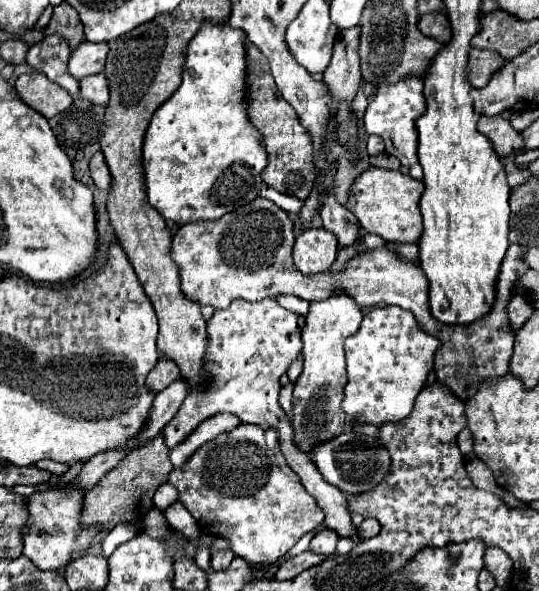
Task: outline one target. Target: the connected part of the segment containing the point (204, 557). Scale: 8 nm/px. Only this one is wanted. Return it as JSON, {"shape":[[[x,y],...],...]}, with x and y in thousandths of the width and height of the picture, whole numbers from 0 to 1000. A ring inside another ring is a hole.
{"shape":[[[367,927],[364,941],[360,941],[360,951],[367,954],[371,964],[386,968],[390,964],[390,927]]]}

